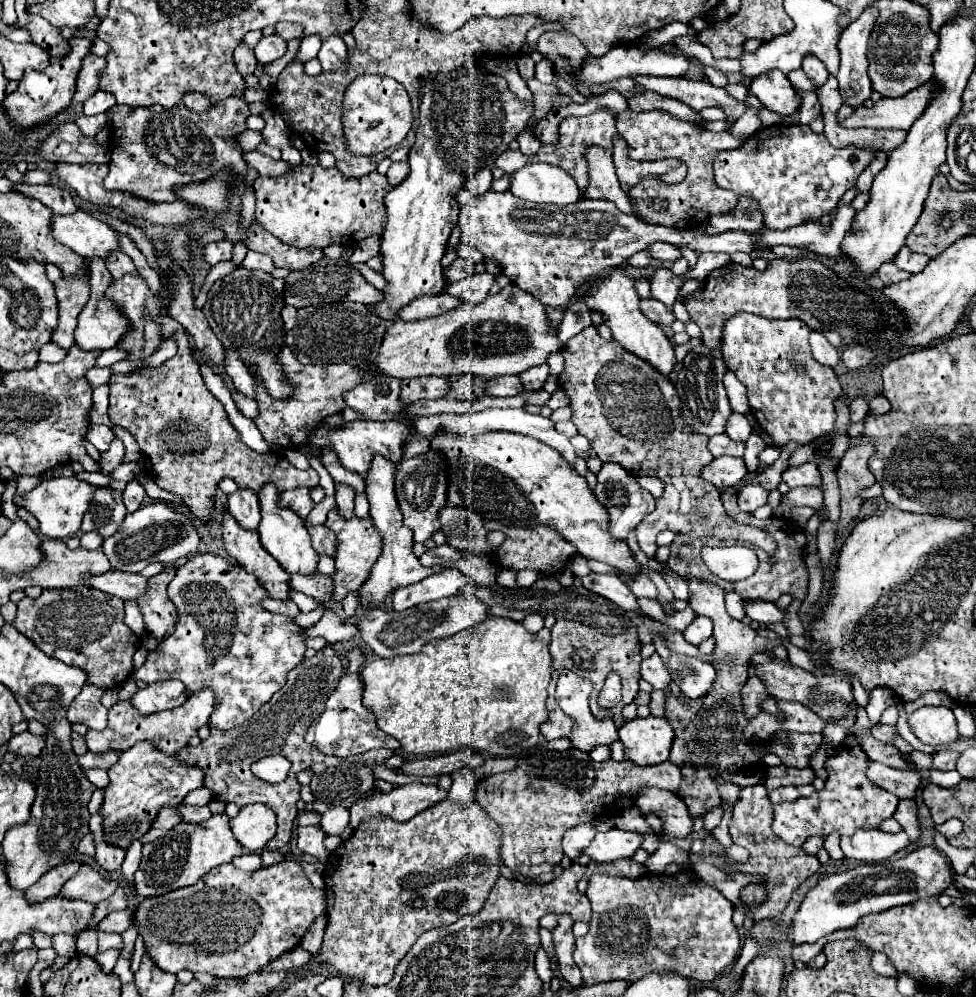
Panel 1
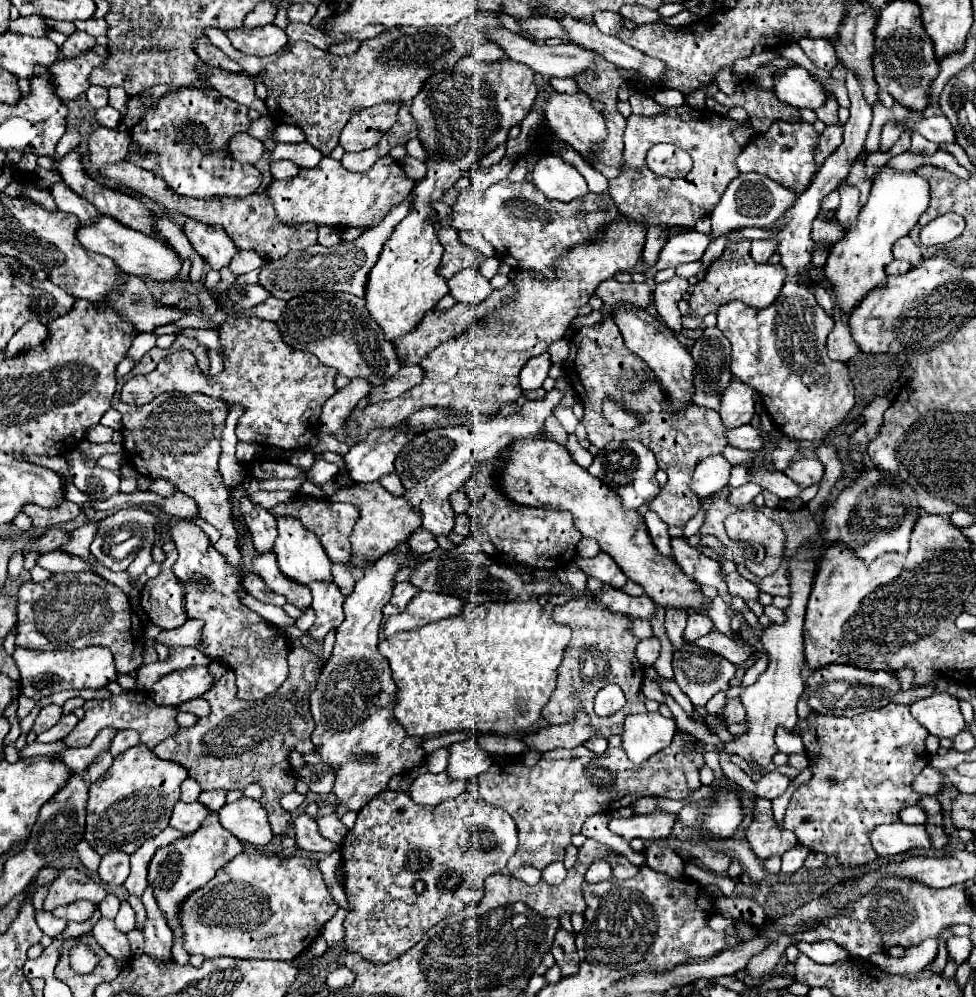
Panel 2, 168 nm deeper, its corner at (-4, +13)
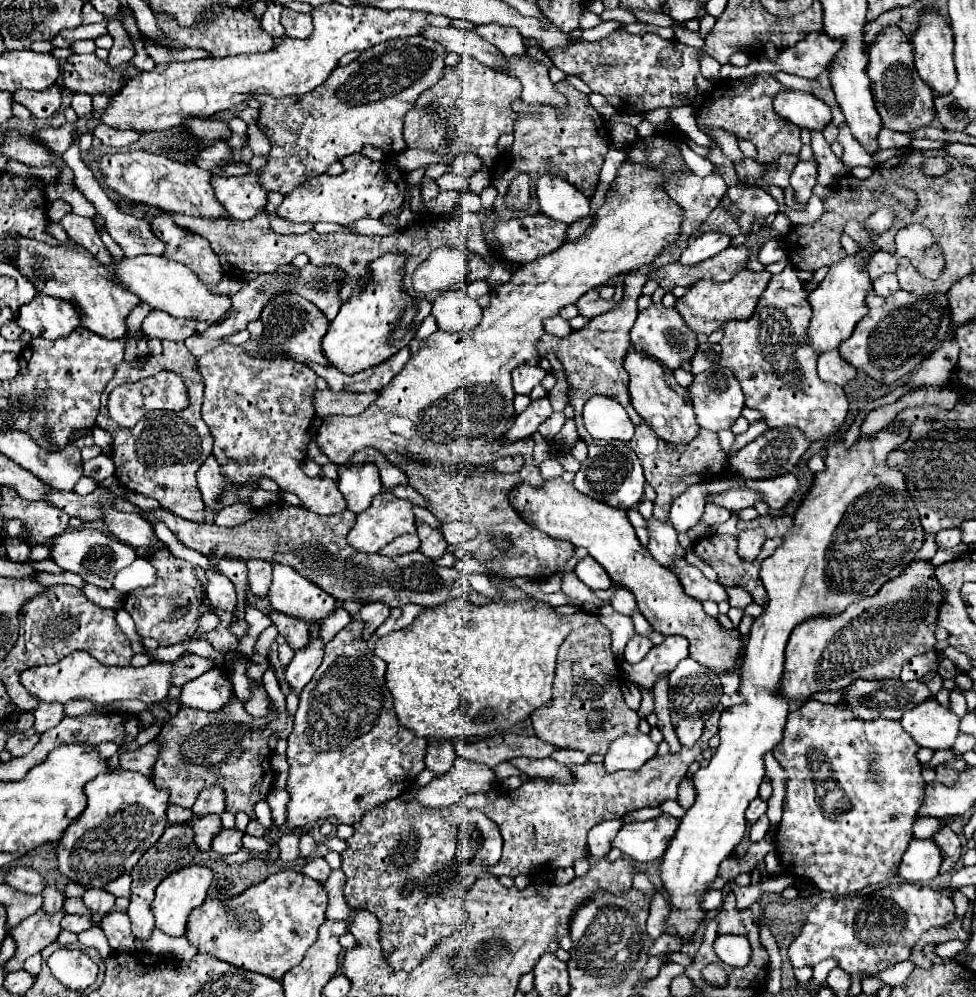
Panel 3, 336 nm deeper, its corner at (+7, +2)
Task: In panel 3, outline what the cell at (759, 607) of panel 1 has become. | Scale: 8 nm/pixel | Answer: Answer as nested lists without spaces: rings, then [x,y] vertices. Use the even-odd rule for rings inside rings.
[[[679,559],[677,561],[677,567],[673,569],[673,573],[679,577],[679,581],[683,583],[687,595],[695,597],[697,601],[715,601],[715,603],[721,603],[721,601],[729,601],[729,595],[727,595],[727,589],[717,583],[717,581],[709,581],[703,577],[703,573],[689,565],[685,559]]]

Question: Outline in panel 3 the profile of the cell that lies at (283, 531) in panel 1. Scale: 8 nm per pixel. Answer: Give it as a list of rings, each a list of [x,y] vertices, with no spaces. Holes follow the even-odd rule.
[[[273,563],[269,601],[273,609],[309,623],[321,621],[335,607],[335,599],[327,591],[321,591],[321,587],[301,577],[293,567],[281,563]]]

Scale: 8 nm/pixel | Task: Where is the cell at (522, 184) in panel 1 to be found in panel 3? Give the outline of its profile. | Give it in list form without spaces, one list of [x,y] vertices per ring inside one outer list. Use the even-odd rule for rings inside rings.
[[[539,175],[535,183],[535,195],[541,211],[561,223],[571,225],[589,215],[589,199],[577,187],[557,175]]]

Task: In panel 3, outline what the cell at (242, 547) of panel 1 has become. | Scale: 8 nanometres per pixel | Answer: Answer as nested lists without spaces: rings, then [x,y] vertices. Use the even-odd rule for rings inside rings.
[[[271,611],[271,621],[277,625],[279,635],[285,637],[287,643],[291,643],[293,649],[301,649],[307,645],[309,641],[309,623],[305,623],[303,619],[285,615],[281,611]]]

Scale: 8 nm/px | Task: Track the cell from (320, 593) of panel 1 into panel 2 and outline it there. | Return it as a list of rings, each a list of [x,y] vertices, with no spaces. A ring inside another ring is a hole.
[[[312,582],[310,590],[314,596],[312,608],[316,614],[316,622],[310,626],[308,636],[314,642],[322,644],[324,636],[330,630],[336,630],[338,624],[344,620],[344,612],[342,612],[344,596],[340,594],[334,582]]]

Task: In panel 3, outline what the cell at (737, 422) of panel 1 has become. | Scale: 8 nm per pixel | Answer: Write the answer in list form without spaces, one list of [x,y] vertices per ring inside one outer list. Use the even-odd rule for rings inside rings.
[[[719,365],[711,367],[709,371],[703,371],[699,375],[693,377],[693,383],[689,385],[689,395],[695,407],[695,415],[697,421],[703,429],[709,431],[723,431],[723,429],[731,429],[733,423],[741,417],[741,411],[745,407],[745,395],[733,375],[733,371],[723,369]]]

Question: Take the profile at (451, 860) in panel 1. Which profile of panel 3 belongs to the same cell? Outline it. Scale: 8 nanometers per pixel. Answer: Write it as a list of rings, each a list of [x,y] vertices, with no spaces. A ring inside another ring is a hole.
[[[391,799],[391,801],[385,801],[381,803],[381,807],[375,807],[373,811],[365,813],[363,819],[359,823],[353,825],[355,833],[347,839],[347,849],[341,853],[341,869],[347,877],[345,881],[345,901],[351,905],[351,907],[361,907],[361,909],[367,909],[371,913],[377,915],[379,923],[381,923],[381,929],[379,929],[379,937],[381,937],[381,951],[383,951],[383,957],[385,961],[389,963],[389,967],[393,971],[411,971],[415,969],[421,959],[431,951],[433,943],[439,943],[439,939],[443,937],[449,937],[455,929],[459,929],[463,923],[465,923],[465,909],[463,909],[463,897],[465,897],[465,891],[475,883],[475,879],[481,875],[481,873],[487,873],[489,867],[493,867],[497,863],[497,859],[501,859],[501,847],[503,847],[503,839],[501,839],[501,833],[499,833],[499,827],[489,819],[485,817],[481,811],[477,809],[467,809],[463,803],[457,803],[449,809],[425,809],[425,807],[417,807],[415,801],[401,801],[401,799]]]

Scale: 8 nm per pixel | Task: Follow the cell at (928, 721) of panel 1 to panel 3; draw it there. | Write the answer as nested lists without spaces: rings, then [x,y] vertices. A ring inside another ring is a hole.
[[[933,697],[905,711],[901,725],[919,747],[929,747],[933,751],[951,749],[959,735],[959,717]]]

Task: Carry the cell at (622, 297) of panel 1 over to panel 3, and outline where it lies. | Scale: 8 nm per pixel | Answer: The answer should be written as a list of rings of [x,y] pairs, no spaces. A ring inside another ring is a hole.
[[[629,349],[629,353],[625,355],[623,361],[625,371],[629,373],[629,393],[631,393],[631,403],[637,409],[637,413],[645,419],[645,423],[665,441],[669,443],[689,443],[695,439],[699,423],[693,411],[693,403],[689,397],[689,391],[685,387],[681,387],[675,377],[673,371],[669,371],[667,367],[663,367],[657,359],[645,355],[643,351],[637,349]]]

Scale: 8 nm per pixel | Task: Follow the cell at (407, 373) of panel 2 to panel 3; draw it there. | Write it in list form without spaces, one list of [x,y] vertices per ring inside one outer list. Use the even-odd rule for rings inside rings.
[[[315,391],[315,411],[319,417],[333,413],[341,415],[361,415],[369,405],[377,401],[379,393],[347,393],[347,391]]]

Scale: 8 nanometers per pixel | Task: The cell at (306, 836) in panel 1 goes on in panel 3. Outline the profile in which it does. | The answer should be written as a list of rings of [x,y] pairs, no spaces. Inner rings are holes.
[[[291,831],[291,833],[285,833],[285,835],[277,841],[277,847],[281,849],[281,855],[279,855],[281,861],[291,863],[291,861],[299,859],[299,837],[301,837],[301,833]]]

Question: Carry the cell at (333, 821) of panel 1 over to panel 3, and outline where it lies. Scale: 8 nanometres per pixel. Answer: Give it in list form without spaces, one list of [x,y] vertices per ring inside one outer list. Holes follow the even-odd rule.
[[[303,833],[299,849],[301,849],[301,857],[313,857],[317,853],[317,841],[309,833]]]

